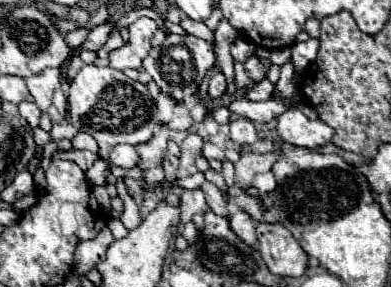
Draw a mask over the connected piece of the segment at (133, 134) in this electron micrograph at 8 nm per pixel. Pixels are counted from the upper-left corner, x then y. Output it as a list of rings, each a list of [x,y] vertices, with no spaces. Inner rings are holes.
[[[96,64],[84,66],[68,86],[68,122],[80,132],[90,134],[104,154],[110,154],[116,144],[136,146],[140,142],[148,142],[158,130],[152,112],[154,100],[150,98],[148,88],[114,68]]]

